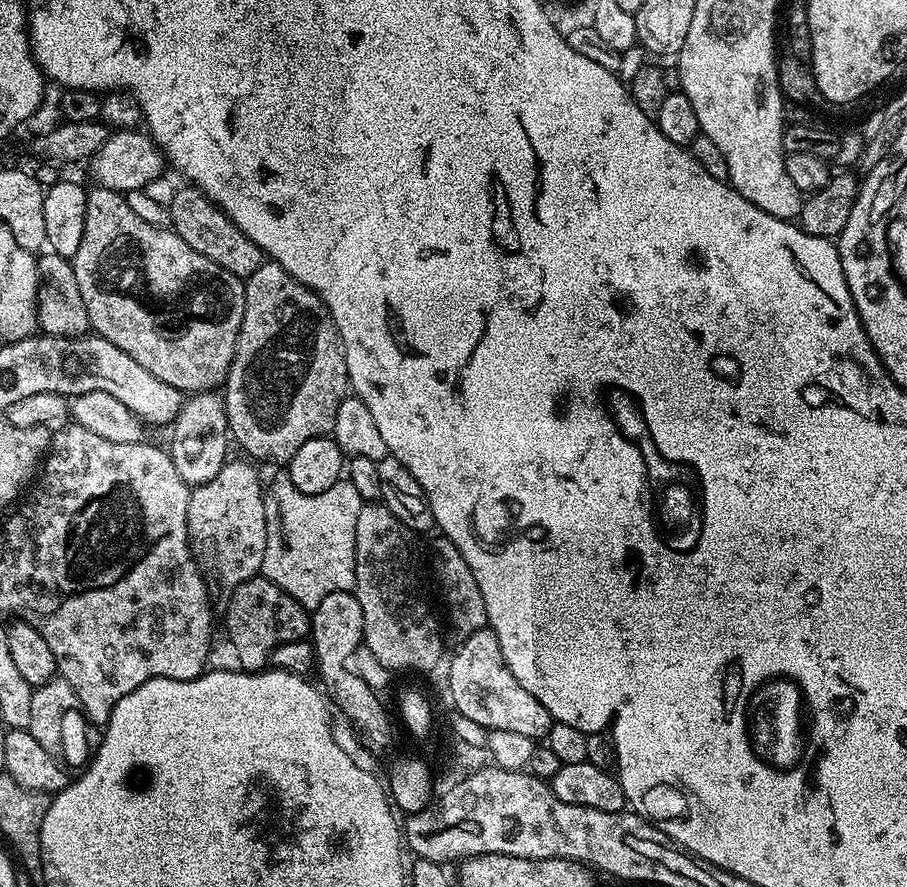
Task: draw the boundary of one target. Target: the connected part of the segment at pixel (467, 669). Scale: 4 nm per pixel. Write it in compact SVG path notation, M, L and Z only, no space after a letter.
M485 626L467 633L461 640L464 641L460 649L453 654L452 661L451 656L447 661L451 707L489 731L510 730L534 742L543 741L554 723L552 715L546 706L542 706L542 702L538 702L538 698L534 698L534 694L530 694L530 690L522 687L522 682L518 682L514 674L510 674L494 630Z

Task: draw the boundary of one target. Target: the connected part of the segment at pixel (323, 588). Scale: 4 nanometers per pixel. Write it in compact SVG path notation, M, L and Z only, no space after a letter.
M280 474L264 490L266 554L262 575L270 582L282 586L282 590L286 590L290 598L309 610L317 608L326 594L353 591L356 586L358 510L364 503L366 502L360 497L358 490L354 490L354 486L346 478L330 486L330 490L322 490L322 494L302 494L302 490L292 485L287 474Z

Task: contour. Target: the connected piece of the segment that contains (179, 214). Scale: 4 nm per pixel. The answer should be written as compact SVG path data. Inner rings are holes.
M184 187L188 188L178 189L168 204L172 231L178 234L178 238L182 238L182 242L186 242L186 246L190 246L190 250L198 250L202 258L210 258L210 262L222 266L222 270L230 270L230 274L241 278L254 274L254 270L265 263L264 251L250 242L250 238L246 238L246 234L242 234L242 230L238 230L238 226L230 222L227 214L201 188Z

